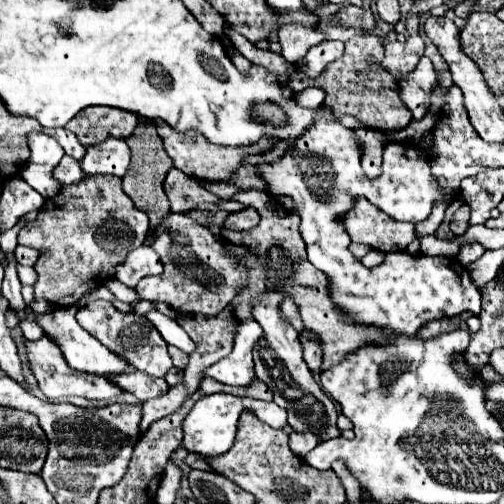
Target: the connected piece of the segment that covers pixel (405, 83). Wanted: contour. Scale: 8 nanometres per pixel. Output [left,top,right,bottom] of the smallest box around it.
[395,56,437,120]

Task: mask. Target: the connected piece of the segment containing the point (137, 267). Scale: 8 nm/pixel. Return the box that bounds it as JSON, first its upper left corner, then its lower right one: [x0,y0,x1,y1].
[115,244,163,286]

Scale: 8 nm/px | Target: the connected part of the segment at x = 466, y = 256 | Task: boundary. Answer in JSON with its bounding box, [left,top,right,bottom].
[457,244,483,266]

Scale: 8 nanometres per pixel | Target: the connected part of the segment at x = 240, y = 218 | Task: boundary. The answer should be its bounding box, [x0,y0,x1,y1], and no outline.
[223,208,259,230]

